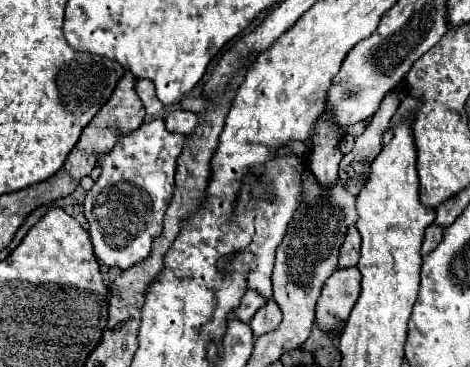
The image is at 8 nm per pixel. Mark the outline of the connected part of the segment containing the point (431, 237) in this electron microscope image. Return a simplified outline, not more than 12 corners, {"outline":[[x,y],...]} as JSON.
{"outline":[[431,225],[425,231],[421,255],[429,255],[441,243],[443,229]]}

